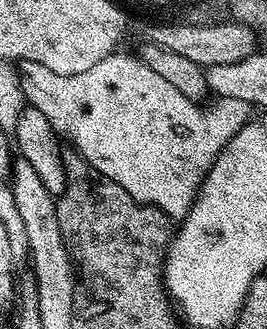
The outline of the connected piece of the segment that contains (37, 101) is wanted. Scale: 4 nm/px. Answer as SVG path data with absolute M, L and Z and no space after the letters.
M123 51L110 53L101 63L89 67L89 71L81 71L81 75L57 75L57 71L49 71L49 67L32 61L20 61L17 68L26 104L41 111L56 133L66 140L68 137L75 144L72 145L74 152L92 170L95 168L100 178L125 187L134 201L155 206L168 219L186 217L217 155L221 155L229 139L249 120L249 107L241 99L221 97L212 100L208 109L202 109L202 104L181 95L177 87L165 83L165 79L143 64L138 56L126 57Z

